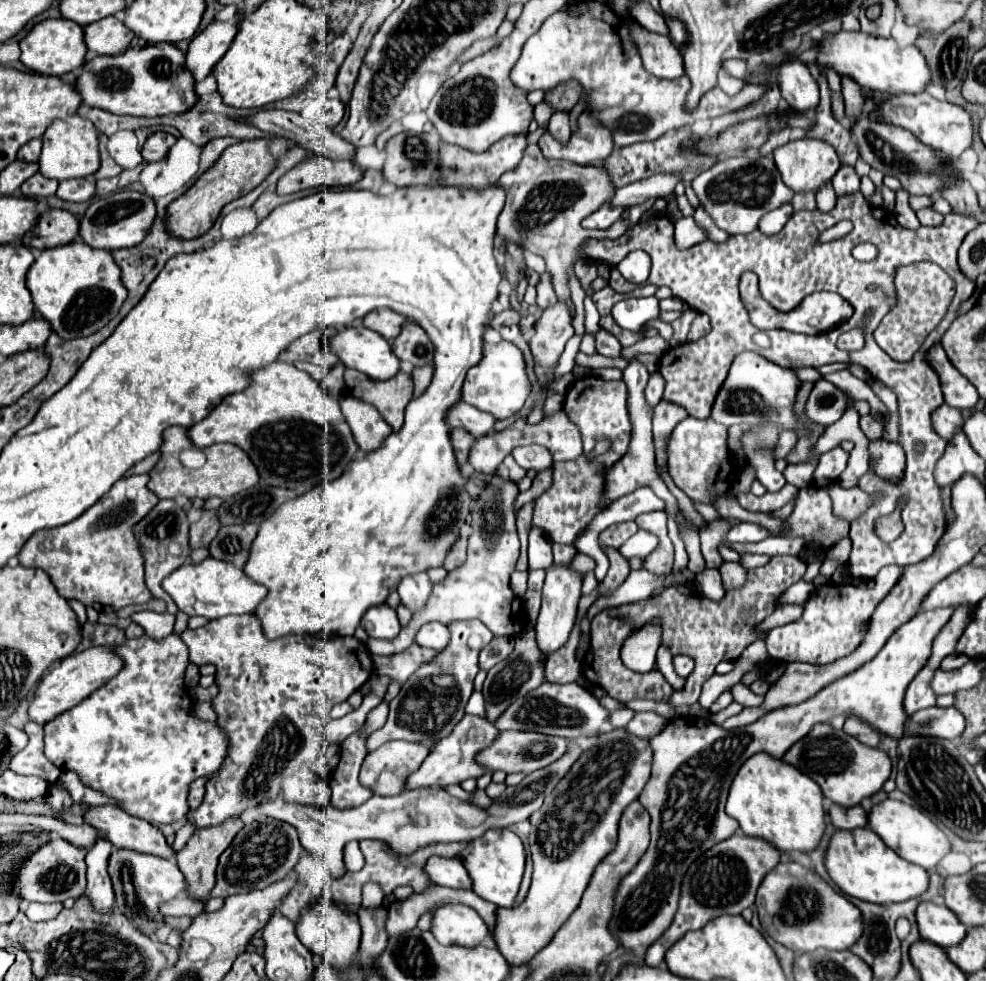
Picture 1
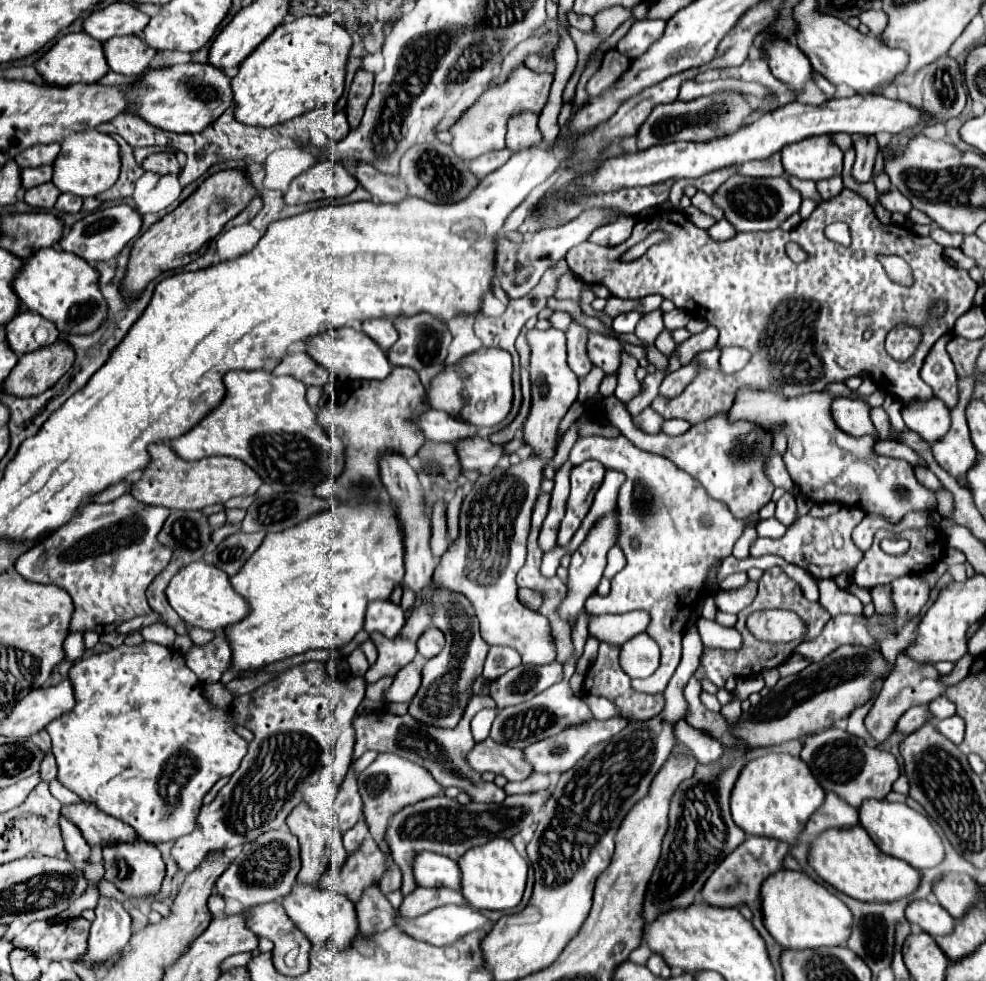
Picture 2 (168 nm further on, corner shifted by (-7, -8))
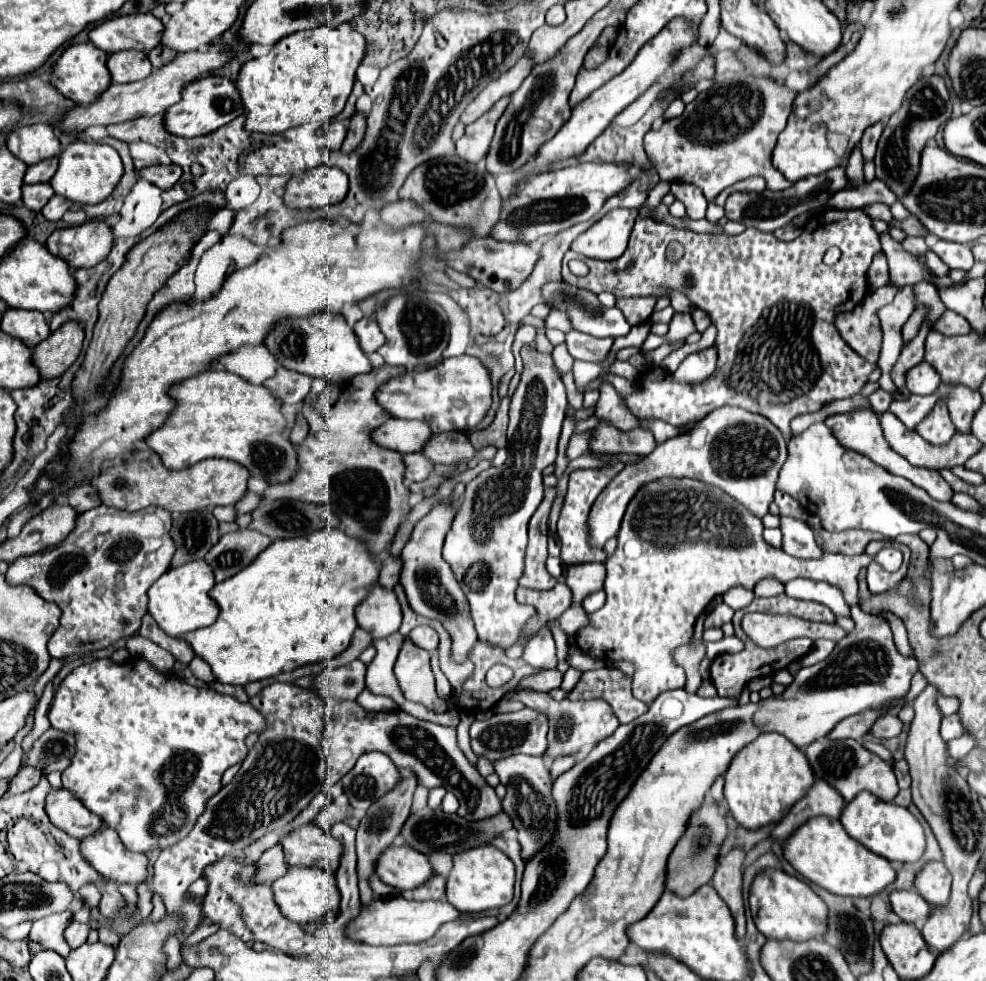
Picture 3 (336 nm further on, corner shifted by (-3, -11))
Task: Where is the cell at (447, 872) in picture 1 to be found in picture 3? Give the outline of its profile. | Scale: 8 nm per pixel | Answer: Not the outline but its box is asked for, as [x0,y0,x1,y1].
[375,845,433,889]

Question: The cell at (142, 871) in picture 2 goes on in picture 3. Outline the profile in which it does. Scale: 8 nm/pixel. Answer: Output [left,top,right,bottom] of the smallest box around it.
[81,827,149,885]

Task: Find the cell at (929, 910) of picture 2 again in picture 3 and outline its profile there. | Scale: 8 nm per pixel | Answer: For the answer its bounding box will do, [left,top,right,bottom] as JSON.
[889,889,931,927]

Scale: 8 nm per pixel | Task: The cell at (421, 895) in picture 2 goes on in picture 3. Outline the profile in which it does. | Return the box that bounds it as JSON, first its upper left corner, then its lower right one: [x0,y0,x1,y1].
[403,873,445,901]

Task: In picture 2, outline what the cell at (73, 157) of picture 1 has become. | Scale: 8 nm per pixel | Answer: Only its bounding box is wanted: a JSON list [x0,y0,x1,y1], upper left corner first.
[53,130,121,198]

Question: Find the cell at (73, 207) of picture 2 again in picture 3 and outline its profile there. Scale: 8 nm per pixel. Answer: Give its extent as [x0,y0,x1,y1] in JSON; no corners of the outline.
[41,195,71,221]

